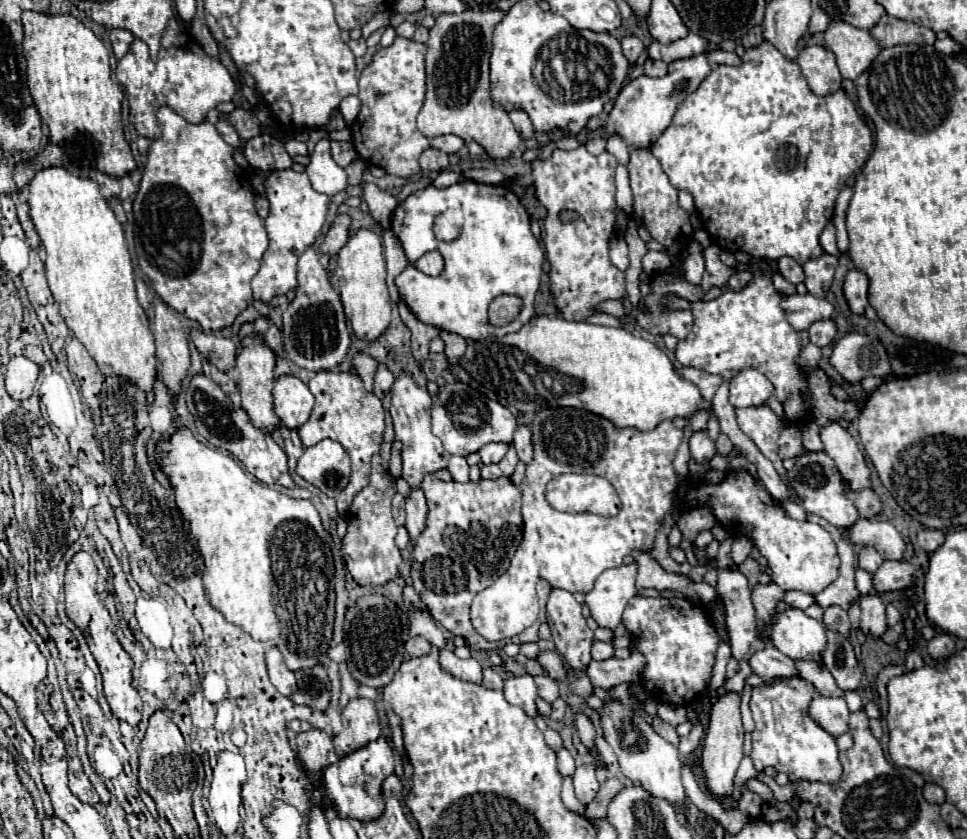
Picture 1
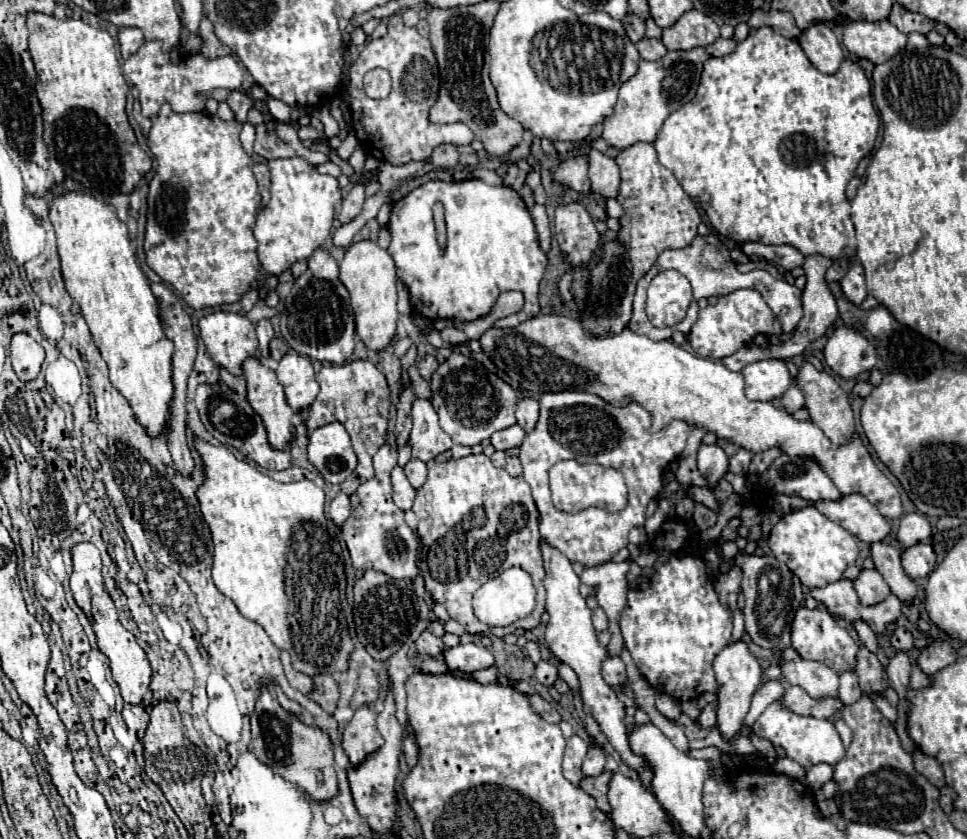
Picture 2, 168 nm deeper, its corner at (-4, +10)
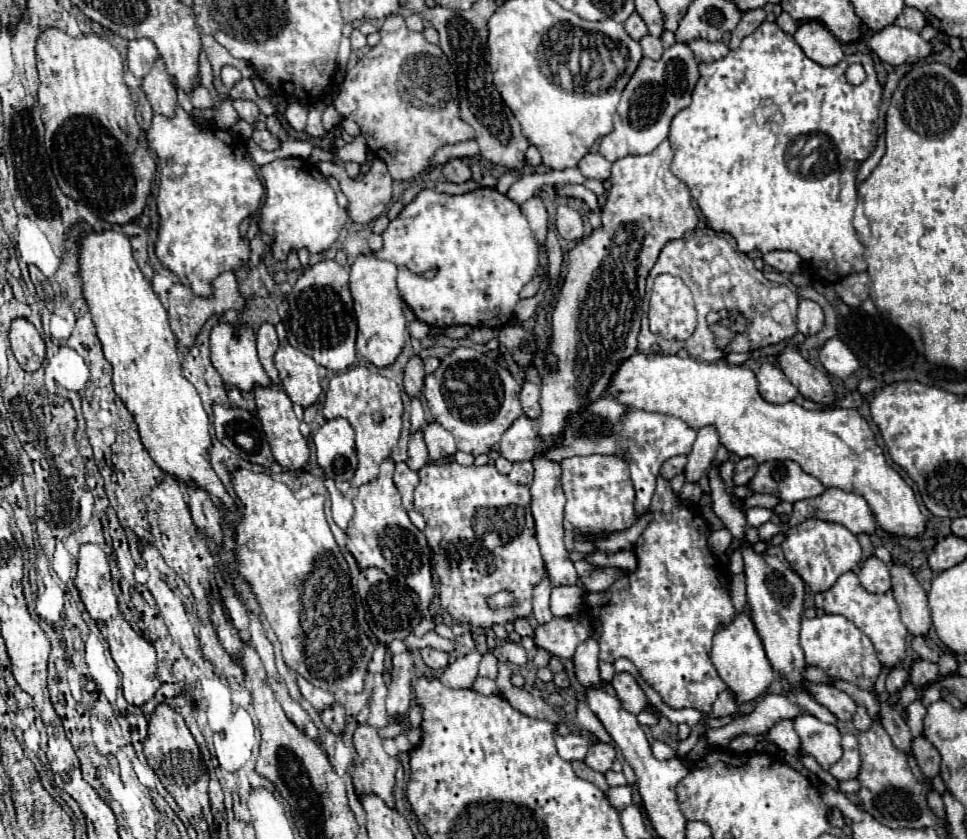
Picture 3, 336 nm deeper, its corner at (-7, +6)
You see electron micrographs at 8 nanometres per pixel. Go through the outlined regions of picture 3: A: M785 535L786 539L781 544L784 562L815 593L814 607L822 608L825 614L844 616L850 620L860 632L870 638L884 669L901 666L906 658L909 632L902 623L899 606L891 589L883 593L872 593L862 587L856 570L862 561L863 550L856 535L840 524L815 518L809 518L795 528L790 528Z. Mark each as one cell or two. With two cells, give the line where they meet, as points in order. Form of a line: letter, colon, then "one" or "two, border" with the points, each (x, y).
A: two, border (855, 571), (844, 572), (832, 585), (823, 591), (815, 593)

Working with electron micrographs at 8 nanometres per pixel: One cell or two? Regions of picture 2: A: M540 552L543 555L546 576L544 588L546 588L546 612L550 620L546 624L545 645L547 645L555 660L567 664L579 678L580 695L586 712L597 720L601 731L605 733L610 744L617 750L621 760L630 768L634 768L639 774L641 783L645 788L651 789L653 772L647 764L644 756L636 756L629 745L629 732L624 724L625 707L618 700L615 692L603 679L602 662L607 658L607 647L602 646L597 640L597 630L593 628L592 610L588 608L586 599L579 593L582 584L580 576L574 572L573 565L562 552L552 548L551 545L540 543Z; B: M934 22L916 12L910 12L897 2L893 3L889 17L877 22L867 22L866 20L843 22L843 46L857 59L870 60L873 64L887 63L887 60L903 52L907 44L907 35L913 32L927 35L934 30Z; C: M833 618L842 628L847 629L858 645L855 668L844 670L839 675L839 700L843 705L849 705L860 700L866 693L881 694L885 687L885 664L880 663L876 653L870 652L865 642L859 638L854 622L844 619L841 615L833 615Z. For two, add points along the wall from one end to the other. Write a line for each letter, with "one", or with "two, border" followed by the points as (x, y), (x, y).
A: one
B: two, border (886, 19), (896, 27), (906, 35)
C: two, border (854, 668), (859, 687), (865, 693)

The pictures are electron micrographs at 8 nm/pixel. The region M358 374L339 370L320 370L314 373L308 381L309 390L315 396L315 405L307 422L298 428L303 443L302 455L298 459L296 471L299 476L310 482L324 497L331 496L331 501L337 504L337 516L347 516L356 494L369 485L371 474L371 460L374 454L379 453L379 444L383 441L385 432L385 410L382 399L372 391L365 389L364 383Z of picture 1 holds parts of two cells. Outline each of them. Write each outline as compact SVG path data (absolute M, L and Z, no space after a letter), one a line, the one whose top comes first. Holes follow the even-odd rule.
M320 370L314 373L308 381L309 390L315 396L315 405L307 422L298 428L298 433L304 447L314 446L320 440L332 438L343 446L351 461L351 474L347 487L334 500L337 504L337 516L347 516L356 494L369 485L371 460L379 453L379 444L383 441L385 432L385 410L382 399L372 391L365 389L358 374L339 370Z
M325 438L314 446L302 449L302 455L298 459L296 471L305 481L318 488L321 496L324 497L324 494L327 494L327 496L331 496L331 501L334 501L349 483L351 466L350 457L343 446L339 442L332 440L332 438Z

